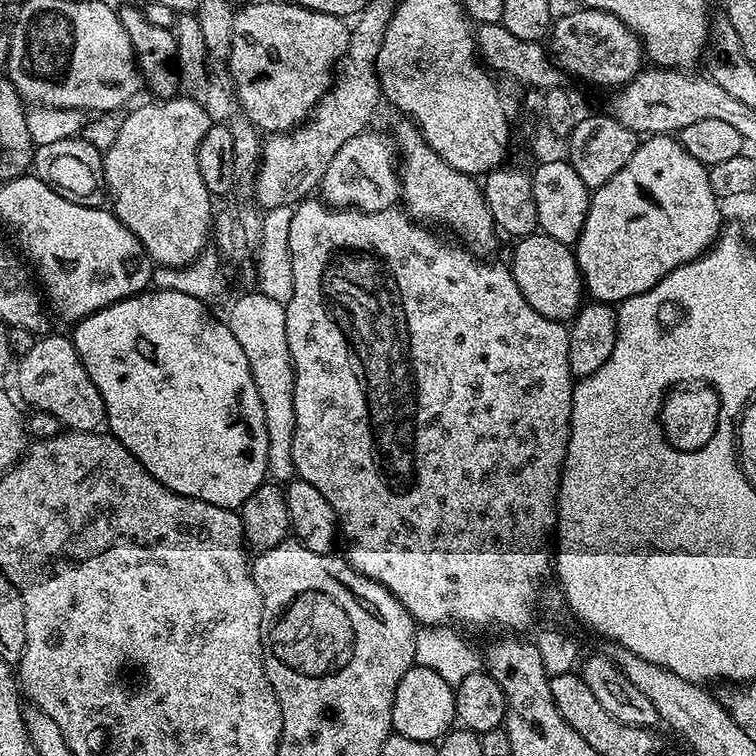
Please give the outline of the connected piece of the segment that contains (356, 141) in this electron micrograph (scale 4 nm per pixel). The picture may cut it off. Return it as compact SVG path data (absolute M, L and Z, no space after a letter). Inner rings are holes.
M365 130L342 142L342 150L334 154L334 162L326 166L326 174L318 189L325 204L333 209L355 208L377 212L393 207L401 199L398 149L391 139L380 132Z

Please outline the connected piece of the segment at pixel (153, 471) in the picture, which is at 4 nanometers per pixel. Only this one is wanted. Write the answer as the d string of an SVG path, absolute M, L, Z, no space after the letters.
M145 290L139 292L137 296L131 296L125 300L114 302L110 306L106 306L102 310L98 310L94 314L90 314L86 318L75 321L73 332L70 332L70 339L73 346L78 350L78 354L82 358L82 366L86 366L86 374L90 374L90 378L94 382L94 386L98 386L98 394L102 394L104 399L104 414L106 417L106 428L111 435L118 438L118 442L122 442L122 446L126 446L126 450L130 450L130 454L134 454L134 458L138 458L138 462L142 462L142 466L146 466L146 470L154 478L158 478L158 482L162 482L170 490L174 490L183 496L190 498L198 498L202 502L210 502L214 506L222 506L223 508L239 509L241 504L246 502L246 498L250 498L250 494L254 494L254 490L258 490L260 484L265 483L268 476L268 435L266 434L266 418L262 410L262 398L258 398L258 386L254 386L254 374L250 374L250 362L246 362L246 354L242 351L242 346L238 346L238 338L234 338L234 334L228 329L227 323L223 319L220 320L216 316L208 313L209 305L203 300L194 298L190 294L182 294L181 292L165 292L163 290Z

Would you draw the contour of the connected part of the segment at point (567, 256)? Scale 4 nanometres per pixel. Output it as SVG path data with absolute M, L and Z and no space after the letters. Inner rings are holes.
M539 230L529 236L519 237L515 244L510 267L514 282L518 282L518 290L522 290L522 298L526 298L526 302L530 302L530 306L534 306L542 318L571 321L580 311L586 296L575 251L569 245L558 242L558 238L550 238Z

